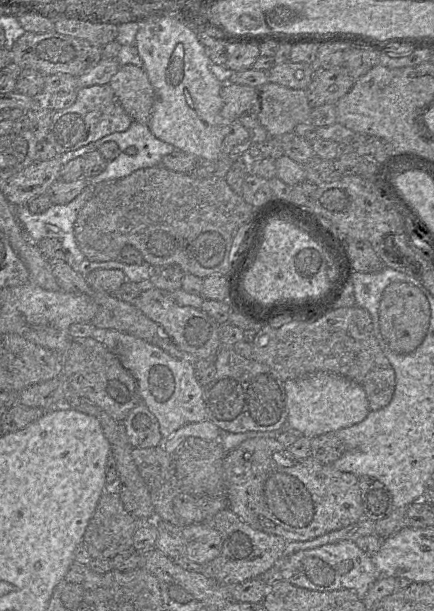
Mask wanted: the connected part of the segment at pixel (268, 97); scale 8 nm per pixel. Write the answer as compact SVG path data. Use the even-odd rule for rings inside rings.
M273 82L257 89L255 113L259 124L271 137L281 137L294 131L298 124L310 121L313 106L307 90L292 89Z

